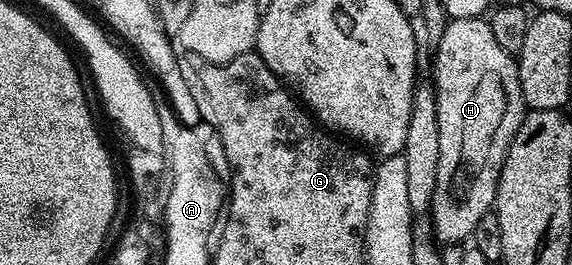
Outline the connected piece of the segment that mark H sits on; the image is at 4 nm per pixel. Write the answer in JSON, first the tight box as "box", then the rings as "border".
{"box":[431,18,527,245],"border":[[[484,18],[449,19],[435,52],[431,83],[436,90],[438,105],[439,173],[435,176],[431,218],[434,236],[442,244],[457,245],[472,236],[477,222],[490,214],[496,204],[501,170],[511,141],[525,120],[527,108],[521,96],[517,60],[497,44],[491,25]]]}

